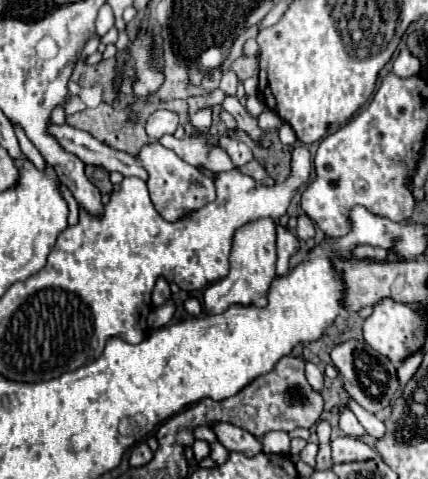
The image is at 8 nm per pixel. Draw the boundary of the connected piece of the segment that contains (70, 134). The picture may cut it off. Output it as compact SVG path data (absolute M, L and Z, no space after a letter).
M50 124L50 134L58 138L58 142L72 154L76 154L86 166L104 168L106 172L118 170L122 176L138 176L146 180L146 170L138 160L134 160L130 154L114 150L102 142L98 142L92 134L76 130L68 124L54 126Z

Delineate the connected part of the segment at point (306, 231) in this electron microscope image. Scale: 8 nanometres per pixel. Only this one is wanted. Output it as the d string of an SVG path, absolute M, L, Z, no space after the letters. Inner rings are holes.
M304 214L304 216L298 216L296 234L298 234L298 238L302 238L302 240L308 240L308 238L314 236L314 224L312 224L312 220L310 220L306 214Z

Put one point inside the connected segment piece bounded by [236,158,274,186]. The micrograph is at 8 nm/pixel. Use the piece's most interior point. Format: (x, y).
(253, 167)

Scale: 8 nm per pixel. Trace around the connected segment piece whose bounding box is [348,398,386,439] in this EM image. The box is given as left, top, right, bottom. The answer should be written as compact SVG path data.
M352 398L348 399L348 407L370 436L380 439L384 436L386 428L383 421L376 415L369 413L360 407Z

